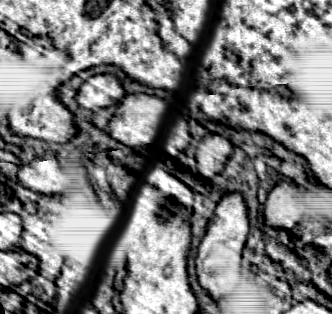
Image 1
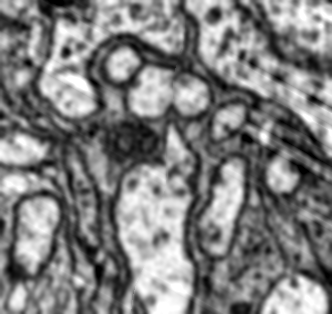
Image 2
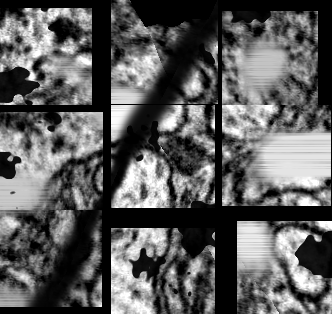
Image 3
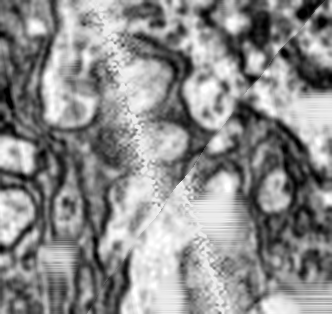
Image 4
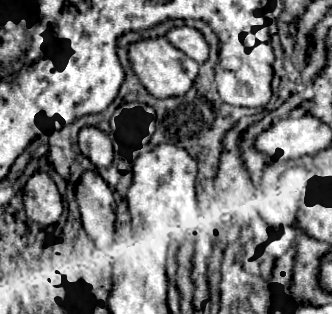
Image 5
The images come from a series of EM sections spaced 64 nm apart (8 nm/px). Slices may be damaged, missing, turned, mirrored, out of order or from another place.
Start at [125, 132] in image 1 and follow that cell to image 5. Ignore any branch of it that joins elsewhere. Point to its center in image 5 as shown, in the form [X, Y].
[164, 72]

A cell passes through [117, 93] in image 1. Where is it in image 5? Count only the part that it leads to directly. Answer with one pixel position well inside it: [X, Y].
[193, 44]

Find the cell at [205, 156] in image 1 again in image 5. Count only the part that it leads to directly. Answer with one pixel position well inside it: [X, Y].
[91, 141]

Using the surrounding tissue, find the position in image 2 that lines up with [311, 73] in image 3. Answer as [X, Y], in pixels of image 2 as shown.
[1, 33]

